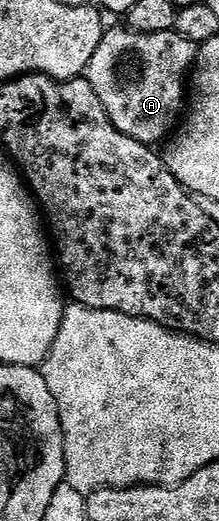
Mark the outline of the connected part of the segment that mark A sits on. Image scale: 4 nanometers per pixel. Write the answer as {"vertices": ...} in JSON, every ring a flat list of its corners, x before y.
{"vertices":[[130,28,122,29,108,29,104,33,97,52,93,52,93,60,87,65,86,80,93,84,93,92,97,92,101,104,105,104,109,120,125,136,148,144,162,143,176,129,184,113,196,43,185,40,185,36,174,30,142,34]]}

